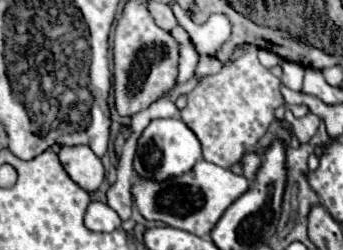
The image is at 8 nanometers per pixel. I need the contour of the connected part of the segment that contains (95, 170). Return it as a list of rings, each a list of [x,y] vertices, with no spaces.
[[[85,146],[61,148],[59,162],[63,164],[69,178],[89,194],[95,192],[105,178],[103,164],[97,156],[93,156],[91,148],[85,148]]]

